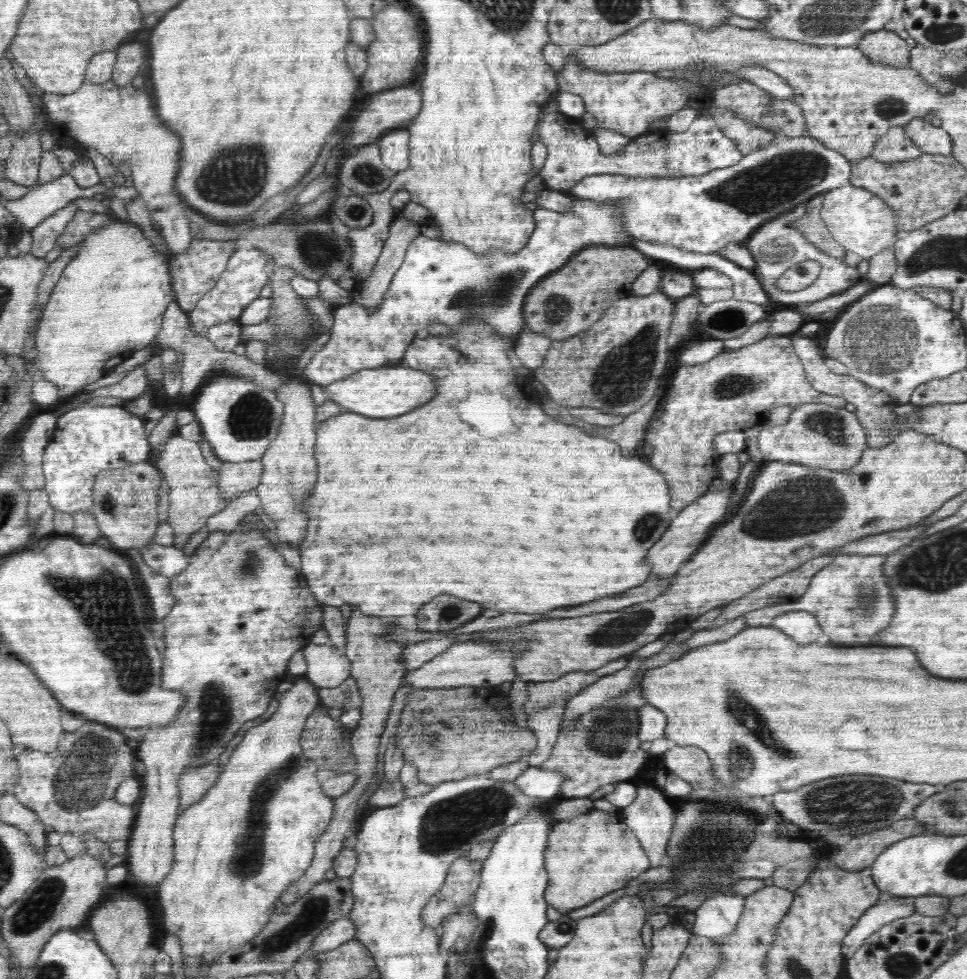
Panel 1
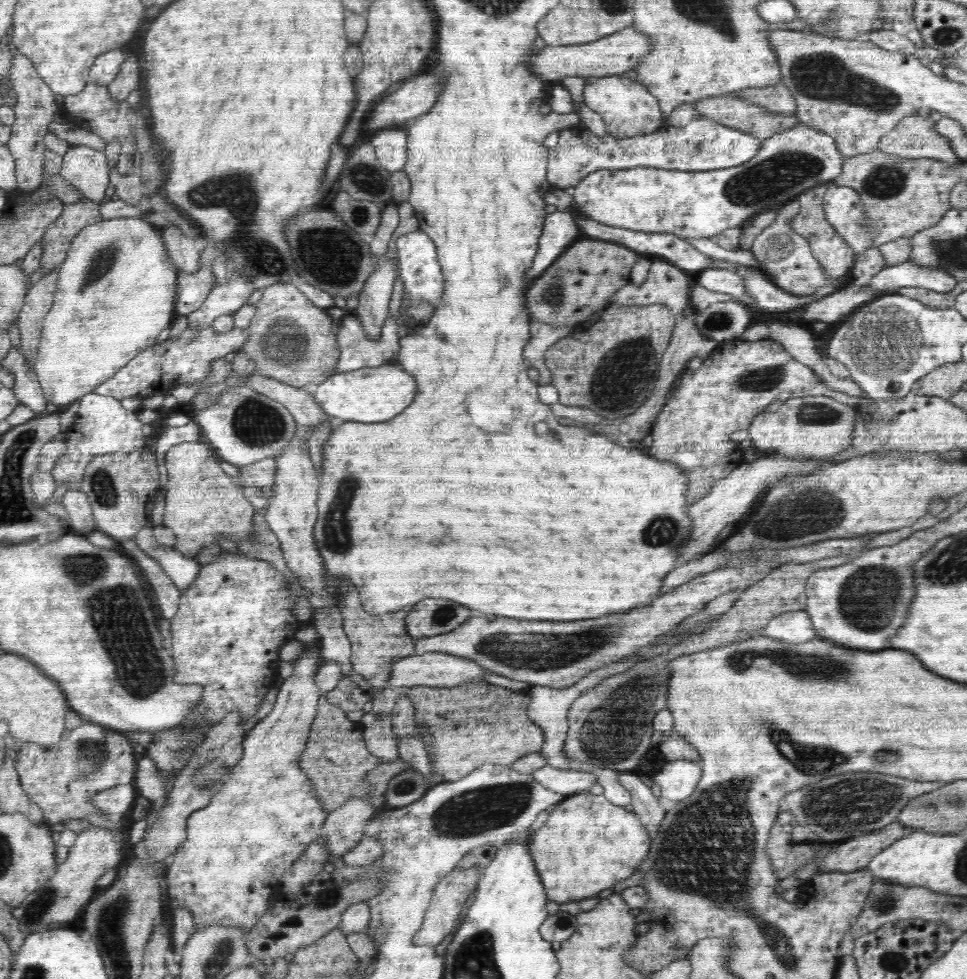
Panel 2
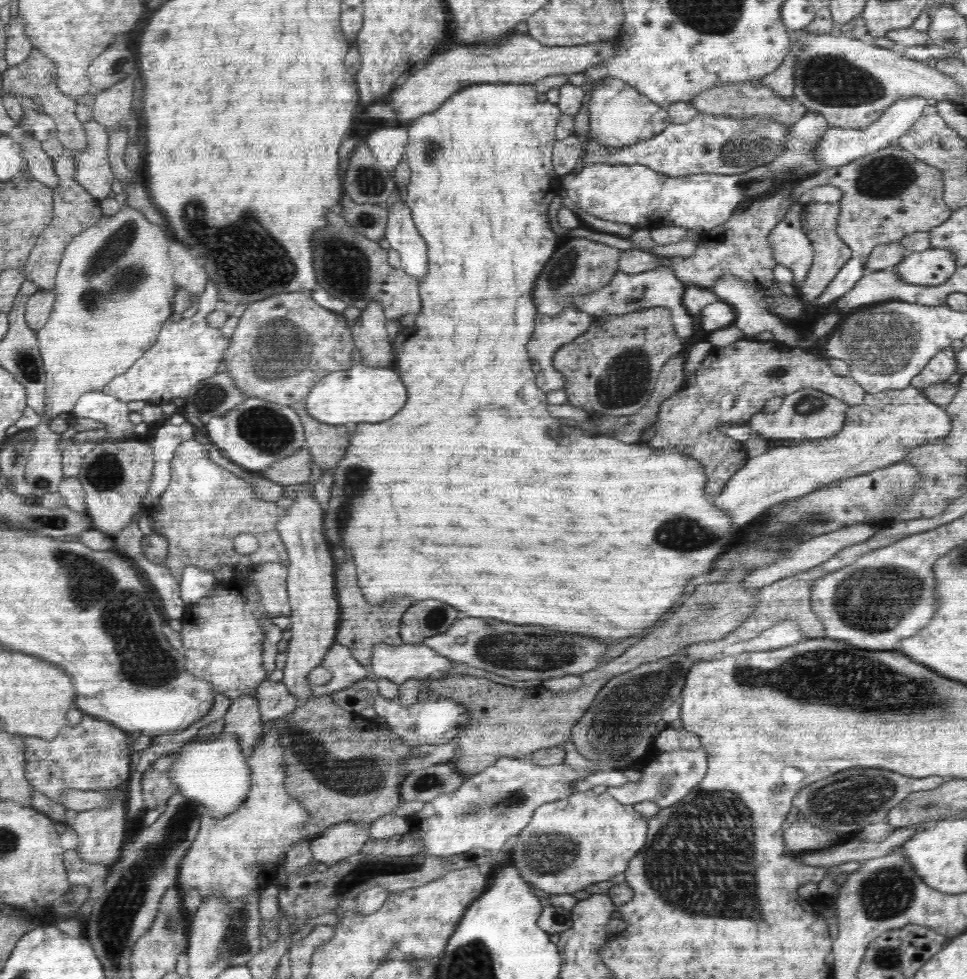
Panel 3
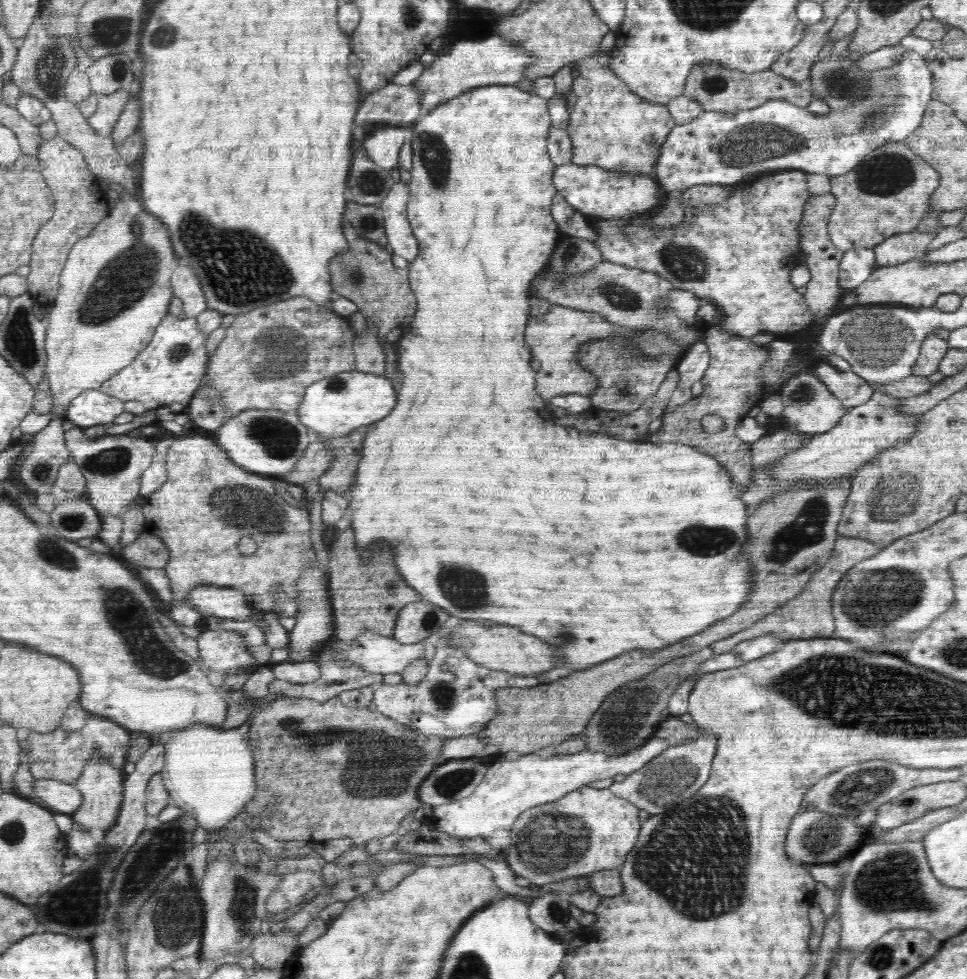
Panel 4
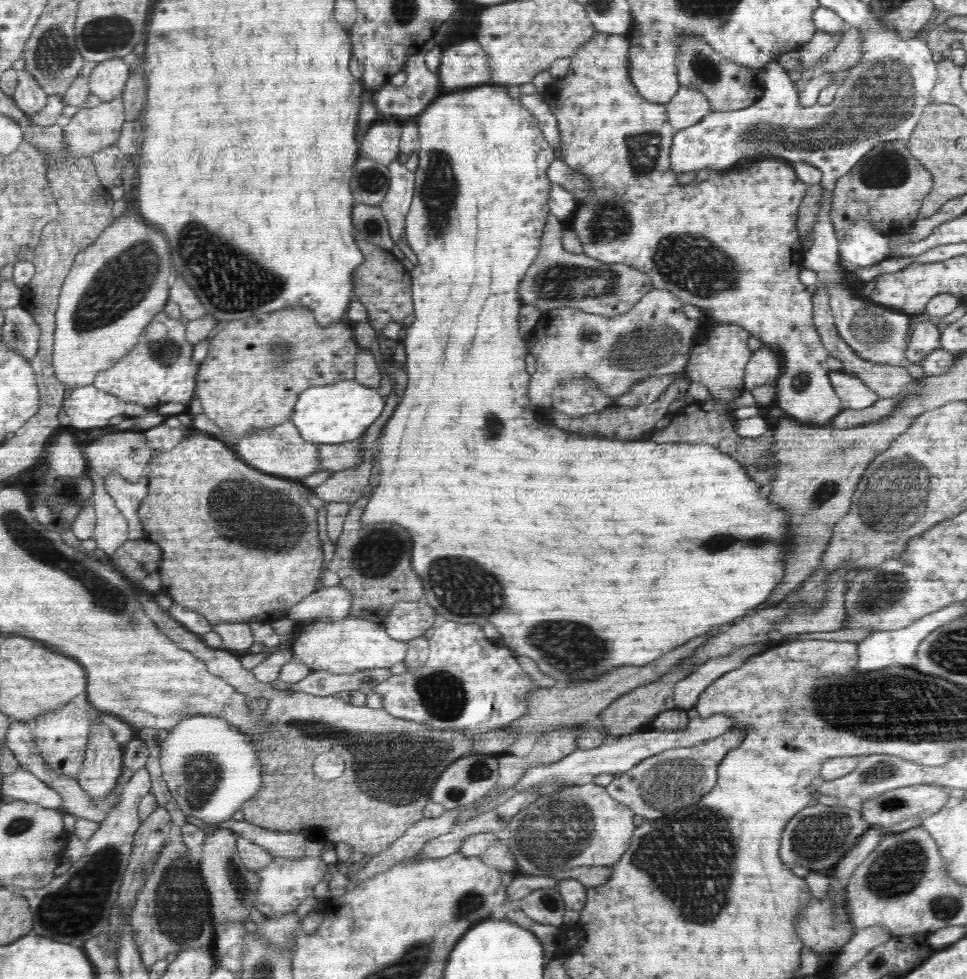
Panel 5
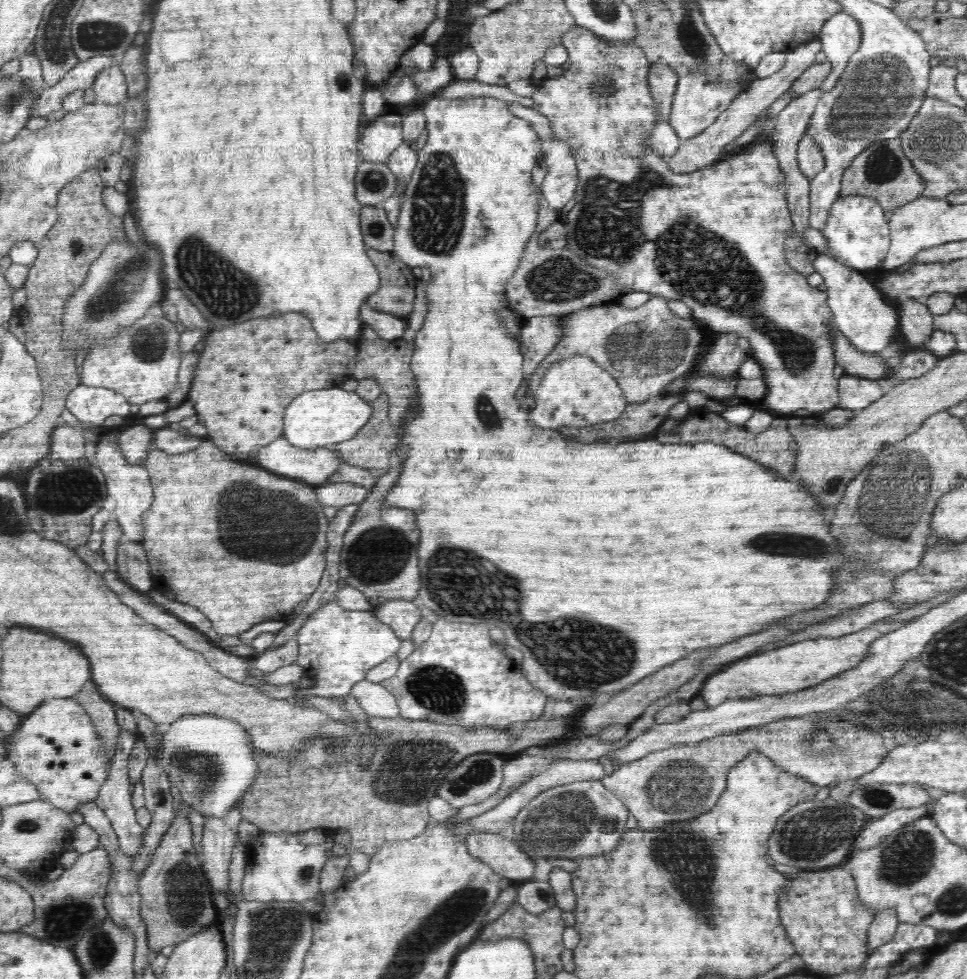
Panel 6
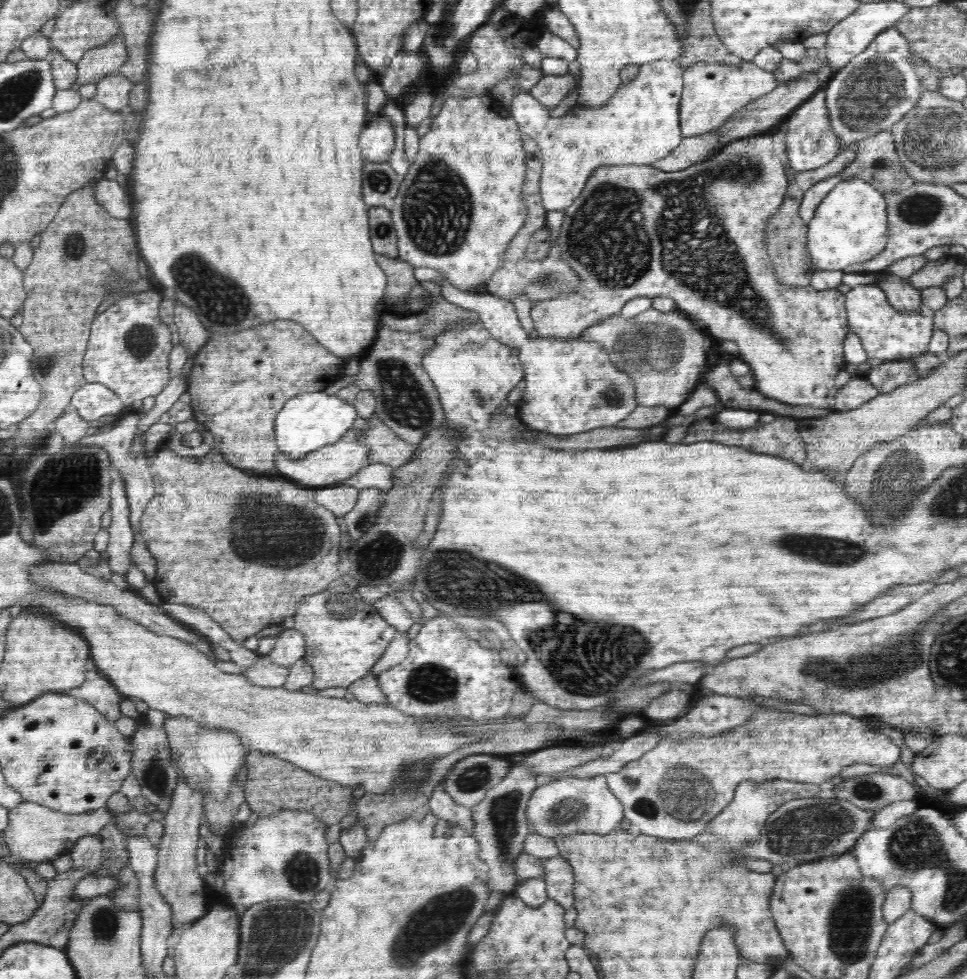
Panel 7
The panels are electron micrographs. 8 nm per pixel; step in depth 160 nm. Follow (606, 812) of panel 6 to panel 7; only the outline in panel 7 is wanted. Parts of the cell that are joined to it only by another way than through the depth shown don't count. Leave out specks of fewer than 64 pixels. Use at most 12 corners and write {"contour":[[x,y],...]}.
{"contour":[[606,775],[538,782],[530,833],[556,841],[620,829]]}

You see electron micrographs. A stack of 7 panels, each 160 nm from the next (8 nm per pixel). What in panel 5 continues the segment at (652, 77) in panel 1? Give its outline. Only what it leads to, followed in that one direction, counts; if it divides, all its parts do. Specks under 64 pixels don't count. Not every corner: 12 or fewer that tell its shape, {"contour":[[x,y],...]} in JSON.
{"contour":[[597,32],[542,94],[590,181],[570,229],[844,408],[780,158],[681,186],[665,105]]}

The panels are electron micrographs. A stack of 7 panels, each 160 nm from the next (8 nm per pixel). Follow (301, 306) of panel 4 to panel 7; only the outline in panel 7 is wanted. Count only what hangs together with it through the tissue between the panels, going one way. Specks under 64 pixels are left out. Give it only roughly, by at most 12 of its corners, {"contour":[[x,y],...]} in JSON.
{"contour":[[298,322],[213,335],[194,419],[228,464],[279,476],[276,414],[344,374]]}

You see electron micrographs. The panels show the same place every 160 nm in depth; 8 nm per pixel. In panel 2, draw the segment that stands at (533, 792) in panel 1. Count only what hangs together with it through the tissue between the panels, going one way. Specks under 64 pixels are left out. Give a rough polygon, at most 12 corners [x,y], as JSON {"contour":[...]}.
{"contour":[[548,765],[532,779],[565,796],[588,791],[597,783],[590,772]]}

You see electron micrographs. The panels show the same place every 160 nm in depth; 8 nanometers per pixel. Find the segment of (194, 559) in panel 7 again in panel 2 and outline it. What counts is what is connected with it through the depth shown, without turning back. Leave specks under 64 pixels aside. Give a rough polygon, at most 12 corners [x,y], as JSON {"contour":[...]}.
{"contour":[[205,441],[175,444],[162,524],[173,548],[247,539],[257,510]]}

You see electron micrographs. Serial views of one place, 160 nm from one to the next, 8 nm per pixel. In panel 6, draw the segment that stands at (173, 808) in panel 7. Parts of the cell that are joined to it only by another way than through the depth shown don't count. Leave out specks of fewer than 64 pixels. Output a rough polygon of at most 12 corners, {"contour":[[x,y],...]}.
{"contour":[[188,817],[139,879],[151,952],[217,922]]}

